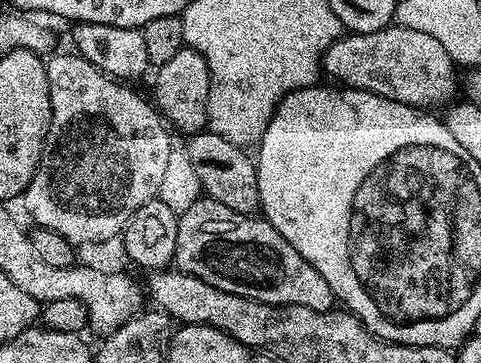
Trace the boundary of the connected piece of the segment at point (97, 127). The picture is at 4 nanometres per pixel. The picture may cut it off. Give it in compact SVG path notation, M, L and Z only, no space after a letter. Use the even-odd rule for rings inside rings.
M55 52L46 61L52 103L50 130L38 170L24 194L24 202L35 226L56 231L76 247L82 247L110 241L114 236L115 240L132 215L140 211L144 203L157 198L172 142L166 134L167 122L147 98L146 102L136 90L130 89L134 87L100 72L77 52L69 52Z

